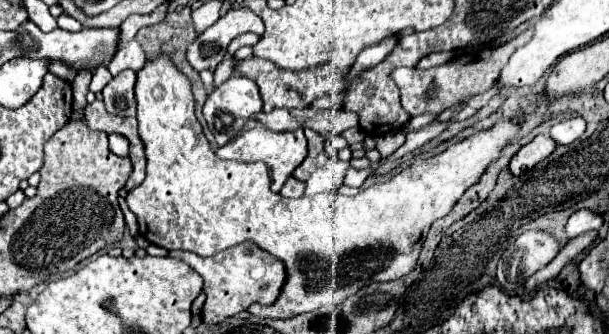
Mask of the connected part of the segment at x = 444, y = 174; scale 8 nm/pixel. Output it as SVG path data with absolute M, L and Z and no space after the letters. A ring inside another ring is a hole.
M162 54L162 56L156 56L154 60L148 60L144 64L144 68L140 68L136 72L138 80L136 80L136 100L138 100L138 132L140 132L140 138L144 140L144 146L146 146L146 160L148 160L148 166L146 166L146 180L128 192L126 196L126 202L130 206L130 210L138 216L138 228L140 228L140 234L156 244L156 246L162 246L166 250L190 250L190 252L196 252L200 256L212 256L220 250L226 250L230 246L236 246L236 244L242 244L246 240L254 240L262 250L270 252L272 256L280 258L286 266L286 282L282 286L282 292L278 296L278 300L270 306L250 306L250 314L252 316L262 316L262 318L290 318L290 316L296 316L296 314L302 314L302 312L312 312L312 310L318 310L320 306L340 306L348 296L356 294L360 288L368 286L368 284L374 284L374 282L388 282L388 280L396 280L396 278L402 278L406 274L410 274L416 266L416 260L418 260L418 254L420 254L420 248L428 236L428 230L432 226L434 220L446 216L454 206L456 202L462 198L462 194L474 186L480 176L488 170L488 166L492 162L496 162L502 154L502 150L516 142L518 140L518 132L522 130L522 120L528 116L528 114L534 114L538 104L536 102L530 102L530 100L522 100L520 102L520 110L522 114L518 114L516 118L504 118L504 120L498 120L494 126L486 128L486 130L480 130L476 132L474 136L468 136L456 144L450 144L444 152L432 156L432 158L424 158L424 160L416 160L414 164L410 164L408 168L404 168L402 172L398 172L394 178L386 180L386 182L376 182L374 186L370 188L364 188L360 190L356 196L342 196L342 194L316 194L316 196L302 196L302 198L296 198L296 200L290 200L290 198L284 198L282 194L278 192L272 192L270 190L270 184L272 184L272 178L270 178L270 170L264 162L254 162L254 164L242 164L242 162L230 162L230 160L220 160L216 158L216 154L212 152L210 148L210 142L206 140L204 132L202 132L202 126L200 122L196 120L196 100L194 100L194 94L192 94L192 84L190 80L176 68L174 60L168 56L168 54Z

